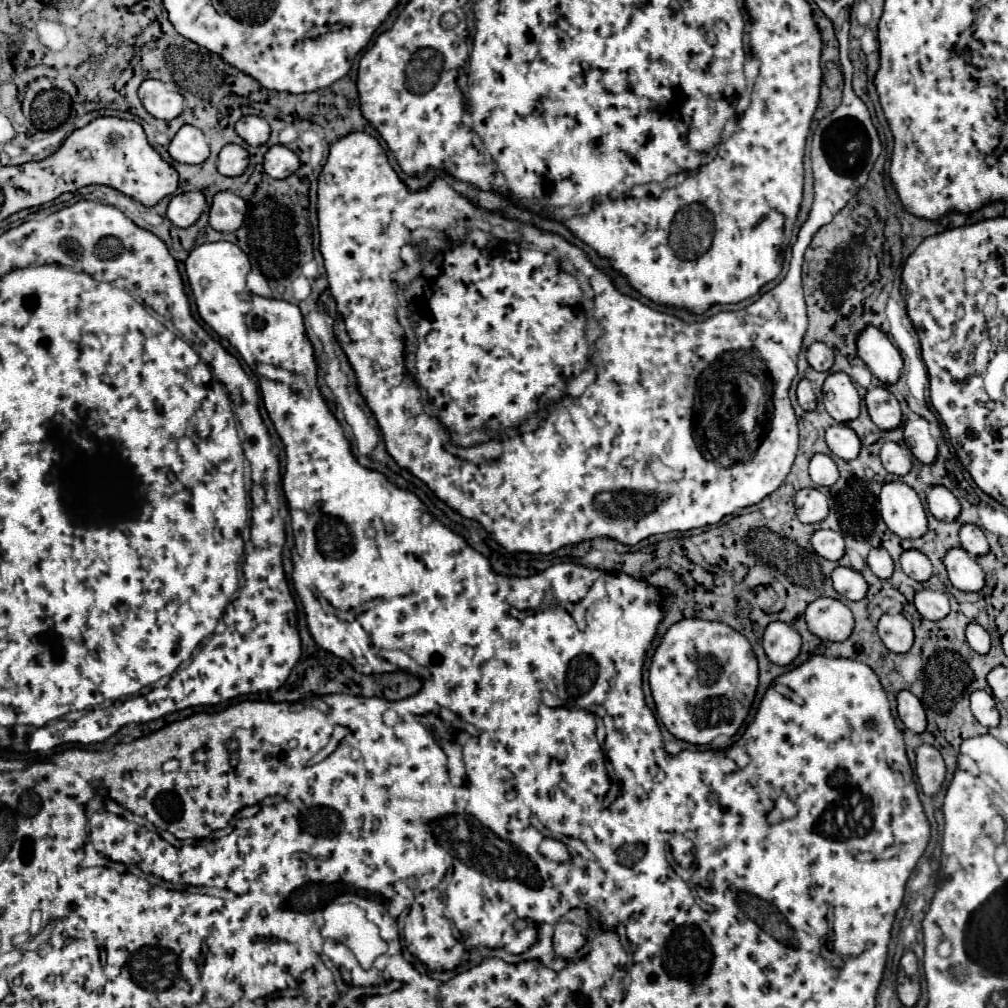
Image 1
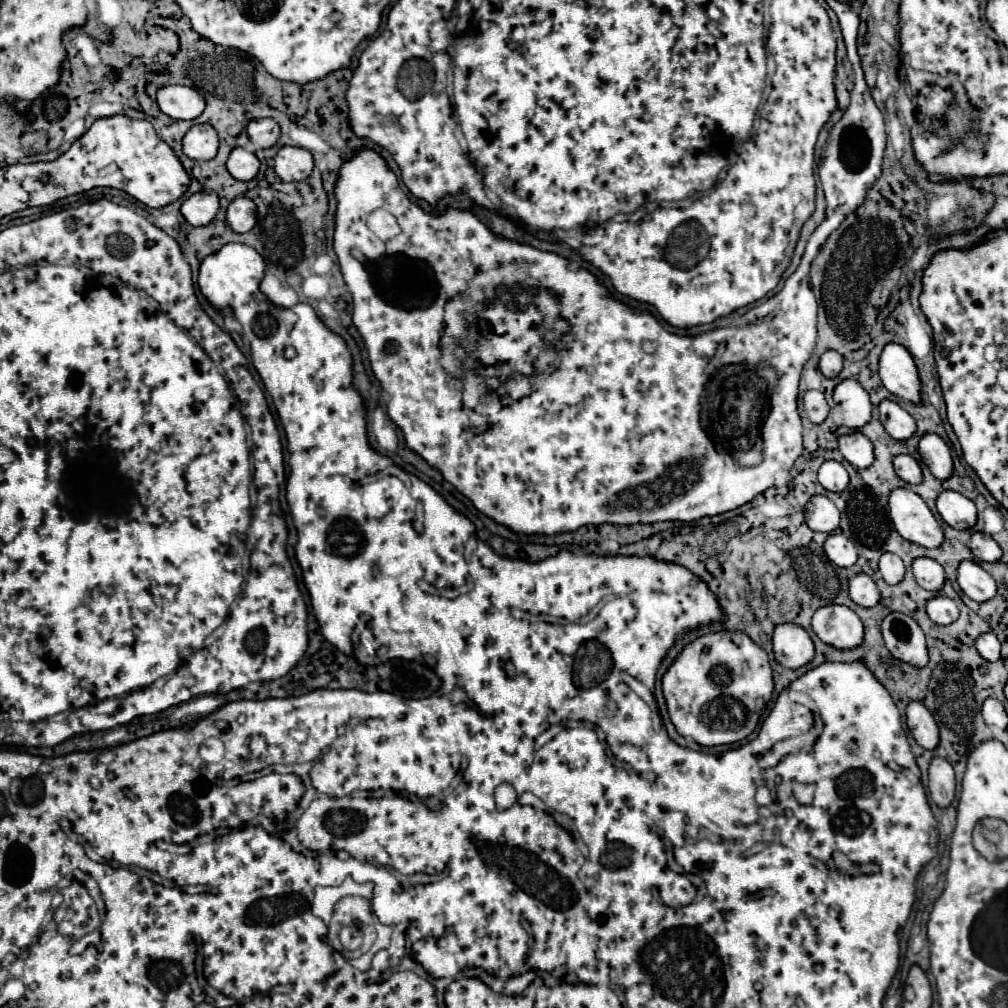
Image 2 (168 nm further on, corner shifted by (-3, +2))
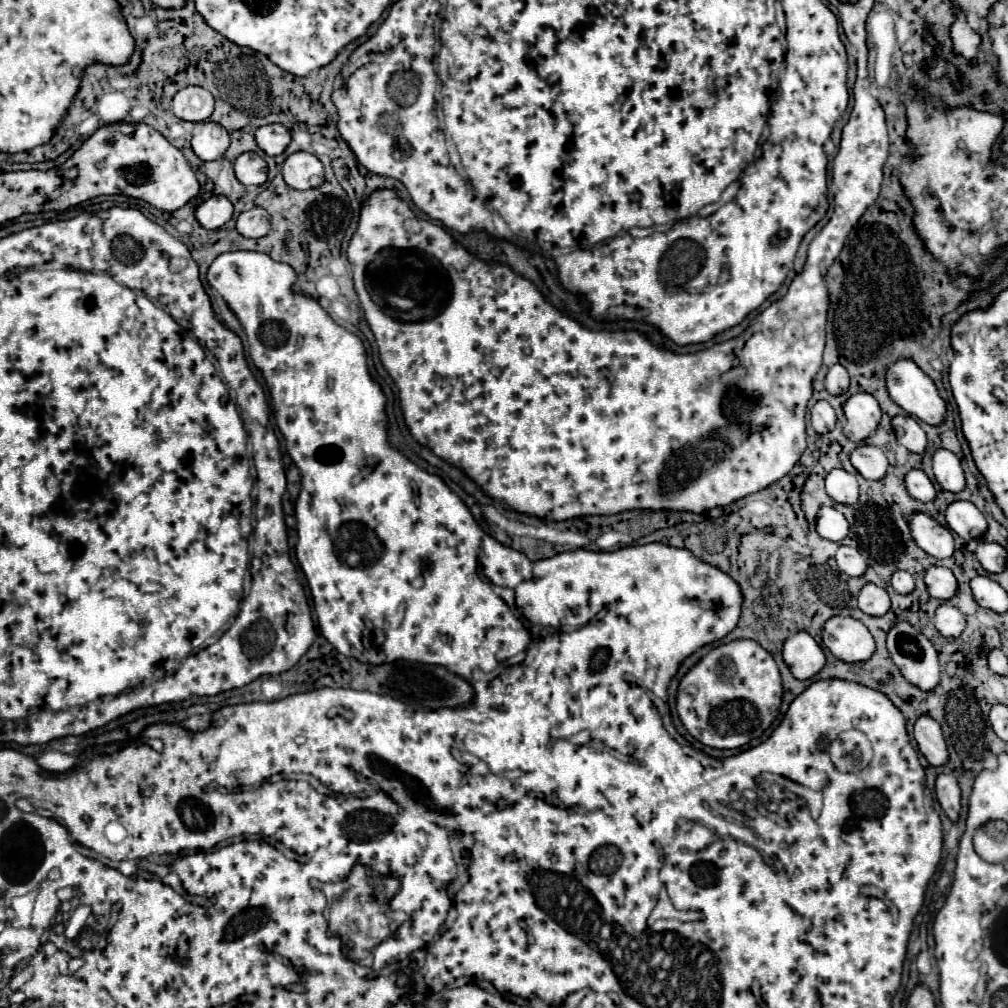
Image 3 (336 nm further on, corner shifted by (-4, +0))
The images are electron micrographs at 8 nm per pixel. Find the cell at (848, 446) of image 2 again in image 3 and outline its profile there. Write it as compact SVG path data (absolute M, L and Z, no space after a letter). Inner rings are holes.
M863 444L851 454L851 464L865 480L883 480L889 470L889 460L885 452L877 446Z

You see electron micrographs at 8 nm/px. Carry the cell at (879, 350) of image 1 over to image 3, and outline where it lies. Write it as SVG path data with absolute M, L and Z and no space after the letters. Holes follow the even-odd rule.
M897 360L889 370L887 370L887 388L891 398L911 416L931 424L939 426L945 420L945 400L939 396L939 390L935 388L933 380L913 362L913 360Z

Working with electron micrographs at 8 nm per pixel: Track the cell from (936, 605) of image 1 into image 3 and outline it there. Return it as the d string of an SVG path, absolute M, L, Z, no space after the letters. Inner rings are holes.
M941 604L935 612L935 618L933 618L933 624L935 628L947 636L947 638L957 638L963 630L965 630L965 616L953 608L953 606L947 606L947 604Z

